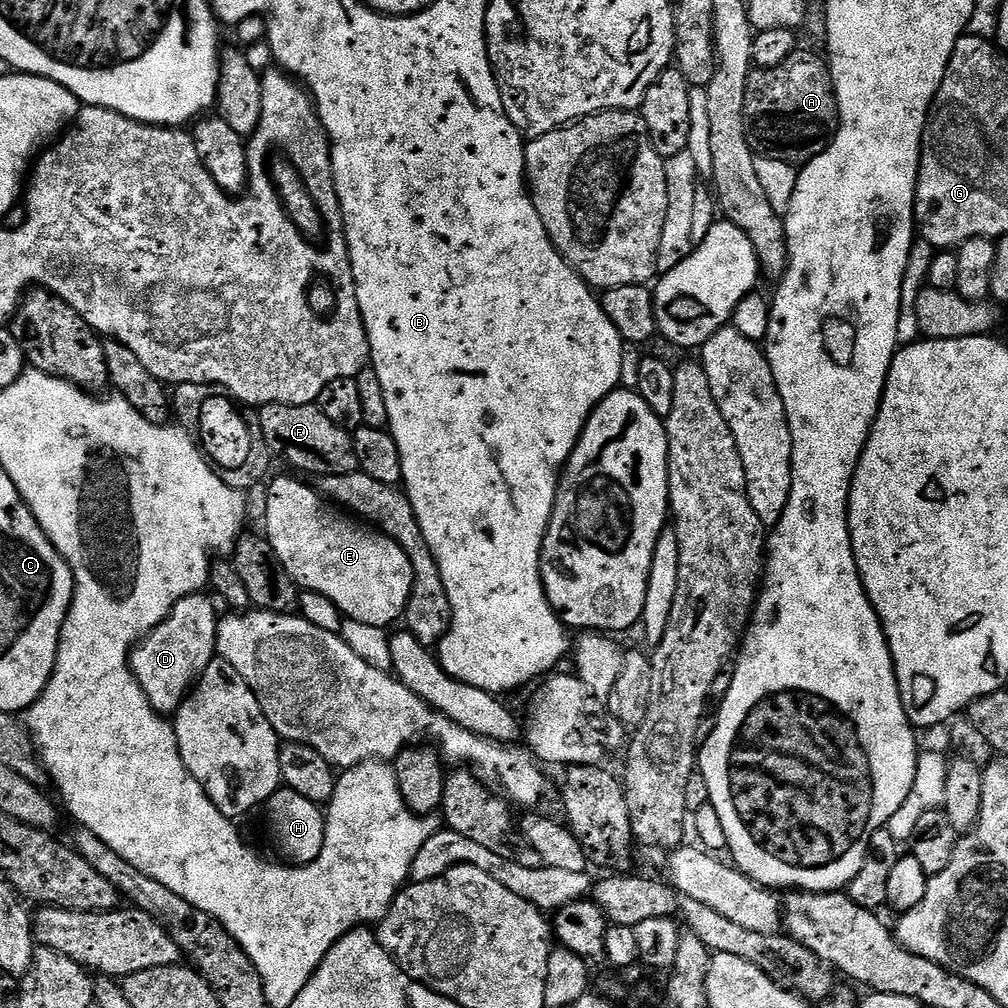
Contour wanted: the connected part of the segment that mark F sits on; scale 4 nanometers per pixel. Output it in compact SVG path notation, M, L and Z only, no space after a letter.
M265 404L259 409L259 413L262 434L266 434L269 448L277 457L285 456L297 468L297 473L309 472L313 478L319 478L350 474L359 469L353 433L338 426L338 422L332 422L316 404Z

